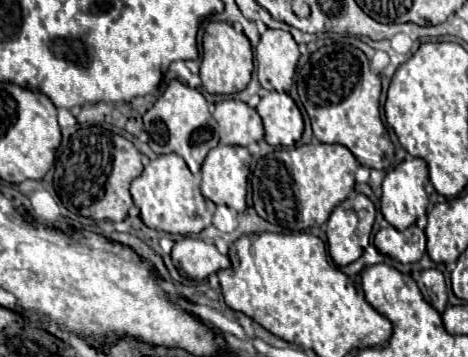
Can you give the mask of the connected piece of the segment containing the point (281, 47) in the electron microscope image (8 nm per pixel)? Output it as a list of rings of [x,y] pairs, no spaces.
[[[267,28],[255,48],[255,58],[259,82],[265,90],[287,92],[291,88],[299,62],[299,48],[289,32]]]

